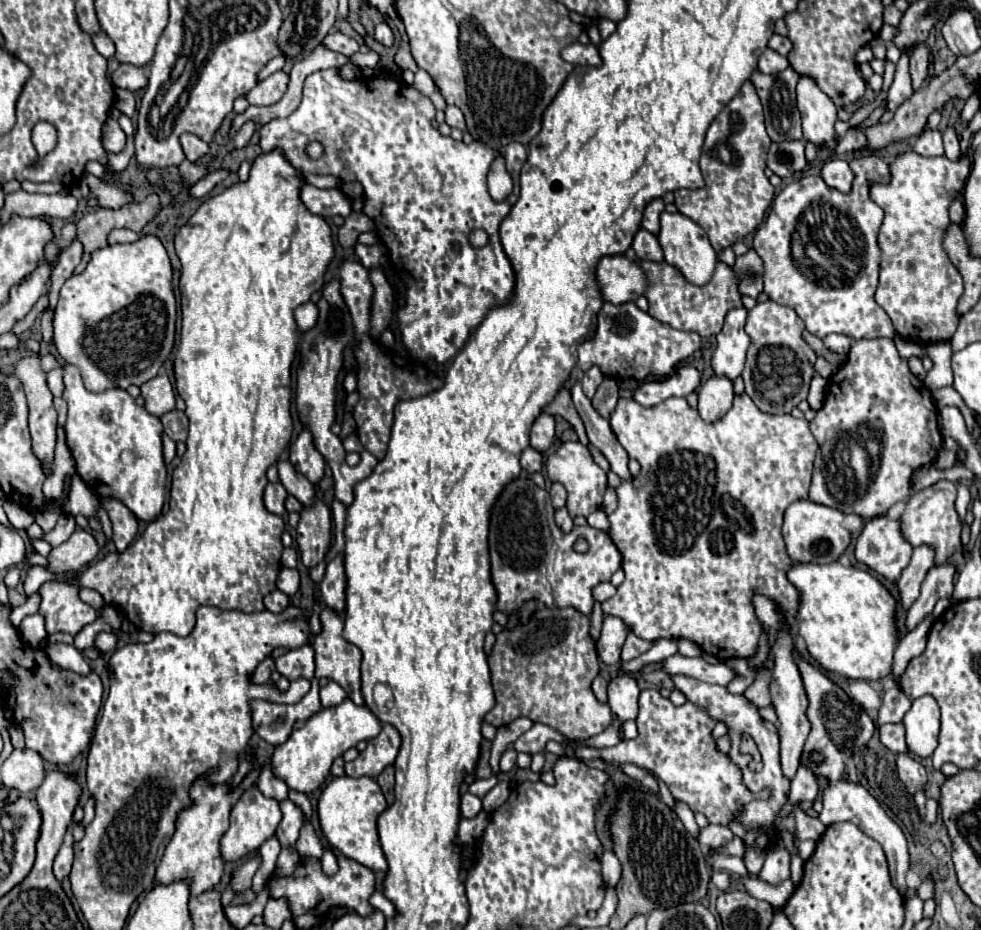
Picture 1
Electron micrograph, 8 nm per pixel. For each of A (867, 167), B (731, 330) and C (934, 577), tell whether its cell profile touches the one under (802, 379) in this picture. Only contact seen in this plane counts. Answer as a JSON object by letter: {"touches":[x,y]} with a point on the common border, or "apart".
{"A":{"touches":[791,308]},"B":{"touches":[749,343]},"C":"apart"}

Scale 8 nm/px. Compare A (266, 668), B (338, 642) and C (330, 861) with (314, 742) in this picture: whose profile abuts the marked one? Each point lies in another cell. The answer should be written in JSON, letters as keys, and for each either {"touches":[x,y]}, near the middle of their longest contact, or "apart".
{"A":"apart","B":{"touches":[354,702]},"C":"apart"}

